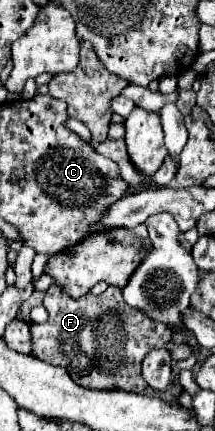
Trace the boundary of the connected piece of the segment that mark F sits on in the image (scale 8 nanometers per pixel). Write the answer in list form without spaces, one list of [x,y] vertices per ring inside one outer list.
[[[49,287],[43,305],[49,311],[49,321],[31,325],[33,355],[65,367],[71,379],[81,387],[99,391],[113,391],[119,387],[123,391],[143,393],[147,383],[141,377],[141,361],[151,349],[169,347],[179,349],[181,357],[191,355],[187,345],[171,345],[171,329],[147,319],[141,311],[127,307],[119,287],[107,287],[101,295],[87,293],[79,299],[69,297],[59,287]]]

